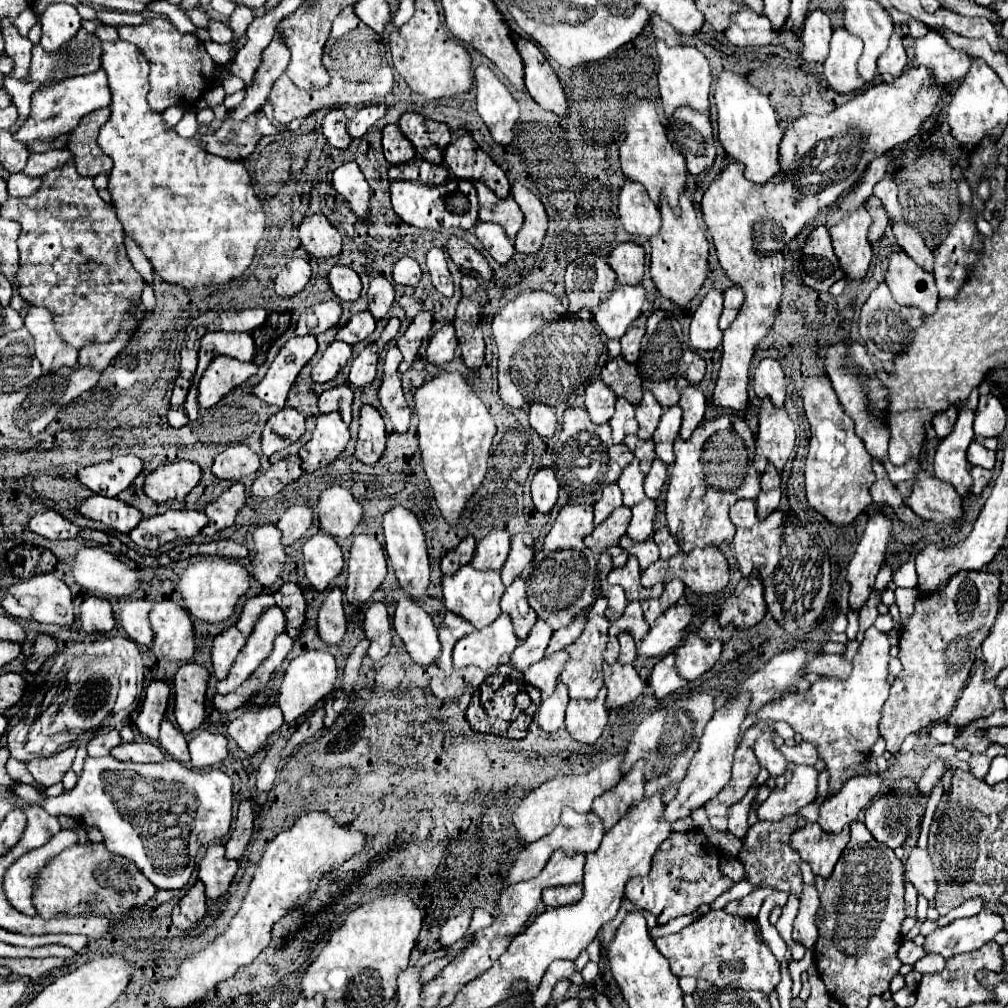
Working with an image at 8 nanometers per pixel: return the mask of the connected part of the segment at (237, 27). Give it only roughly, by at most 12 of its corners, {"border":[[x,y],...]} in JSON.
{"border":[[237,4],[231,16],[233,38],[237,44],[245,36],[247,26],[253,22],[253,14],[247,6]]}

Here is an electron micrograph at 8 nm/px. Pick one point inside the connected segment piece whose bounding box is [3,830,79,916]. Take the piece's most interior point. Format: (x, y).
(19, 883)

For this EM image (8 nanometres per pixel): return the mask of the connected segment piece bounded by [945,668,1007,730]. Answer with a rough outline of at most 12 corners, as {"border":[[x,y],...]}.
{"border":[[977,668],[945,722],[961,730],[1007,710]]}

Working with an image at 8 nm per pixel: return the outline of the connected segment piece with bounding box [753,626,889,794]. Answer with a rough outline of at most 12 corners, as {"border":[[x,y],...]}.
{"border":[[865,632],[853,672],[765,704],[755,756],[773,778],[787,760],[773,724],[817,746],[829,792],[879,740],[889,696],[887,634]]}

